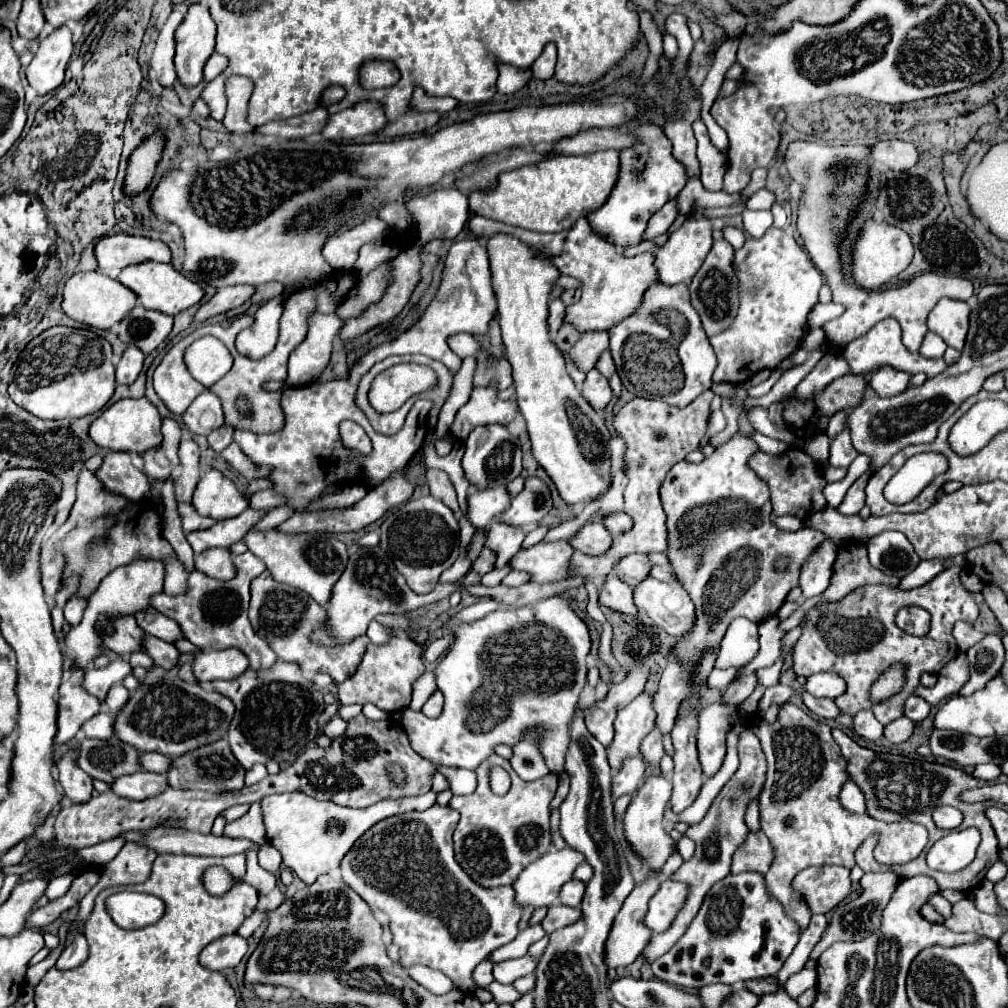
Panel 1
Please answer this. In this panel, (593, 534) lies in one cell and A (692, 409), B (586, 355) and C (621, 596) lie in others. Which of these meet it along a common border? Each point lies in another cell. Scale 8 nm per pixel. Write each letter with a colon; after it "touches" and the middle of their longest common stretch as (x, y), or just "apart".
A: touches (597, 554)
B: apart
C: apart

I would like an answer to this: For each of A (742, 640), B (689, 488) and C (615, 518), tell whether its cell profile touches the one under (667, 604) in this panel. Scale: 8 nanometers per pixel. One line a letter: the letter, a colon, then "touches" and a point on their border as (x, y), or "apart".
A: apart
B: touches (693, 605)
C: apart

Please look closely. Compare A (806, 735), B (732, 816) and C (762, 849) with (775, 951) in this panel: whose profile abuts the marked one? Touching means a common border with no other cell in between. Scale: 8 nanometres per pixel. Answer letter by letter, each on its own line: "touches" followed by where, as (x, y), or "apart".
A: touches (780, 904)
B: touches (691, 920)
C: touches (748, 871)

